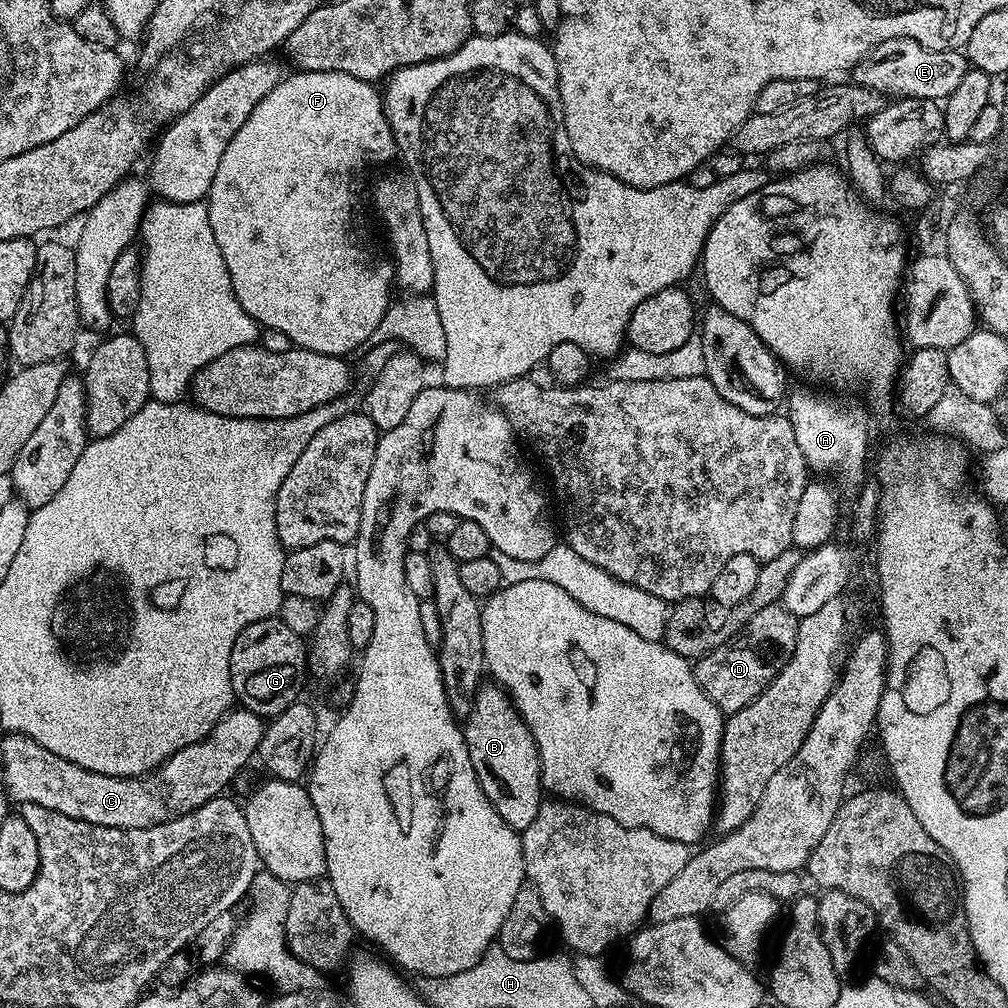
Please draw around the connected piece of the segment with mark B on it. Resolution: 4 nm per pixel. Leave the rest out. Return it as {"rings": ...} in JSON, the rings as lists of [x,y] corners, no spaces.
{"rings":[[[488,682],[476,691],[462,731],[480,789],[490,798],[498,814],[502,814],[502,822],[517,830],[530,826],[542,803],[540,755],[526,722],[501,685]]]}

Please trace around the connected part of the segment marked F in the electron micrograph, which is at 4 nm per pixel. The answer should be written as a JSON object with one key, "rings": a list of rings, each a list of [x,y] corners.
{"rings":[[[296,70],[291,74],[293,76],[285,75],[278,86],[274,86],[274,90],[270,90],[270,94],[266,94],[266,98],[262,98],[262,102],[258,102],[258,106],[248,112],[246,122],[242,122],[238,134],[230,138],[230,146],[226,146],[222,162],[218,162],[214,182],[206,197],[210,230],[214,230],[214,242],[218,242],[218,250],[222,250],[222,262],[226,262],[226,270],[230,270],[230,282],[242,310],[246,310],[246,314],[250,314],[250,318],[254,318],[261,329],[269,328],[286,334],[295,347],[344,358],[374,333],[394,300],[394,265],[387,255],[379,256],[368,248],[360,248],[359,242],[352,240],[352,211],[356,208],[356,199],[360,196],[360,187],[364,184],[368,168],[386,163],[392,155],[397,155],[398,149],[388,116],[384,113],[384,101],[375,83],[341,72]]]}

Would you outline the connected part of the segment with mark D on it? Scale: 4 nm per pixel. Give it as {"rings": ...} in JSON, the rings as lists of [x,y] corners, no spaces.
{"rings":[[[779,603],[759,610],[735,636],[695,661],[696,681],[698,686],[702,686],[706,698],[710,698],[710,702],[714,702],[714,706],[718,706],[725,714],[750,706],[750,702],[754,702],[754,698],[762,695],[766,686],[778,678],[782,666],[790,662],[799,625],[798,617],[790,614]]]}

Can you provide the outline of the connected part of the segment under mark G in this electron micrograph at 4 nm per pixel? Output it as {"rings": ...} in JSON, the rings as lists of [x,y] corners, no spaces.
{"rings":[[[276,616],[254,622],[238,634],[234,642],[234,650],[230,650],[230,682],[235,703],[248,712],[253,712],[265,718],[278,715],[282,710],[301,699],[300,691],[304,688],[308,670],[308,650],[305,637],[294,634],[286,622]]]}

